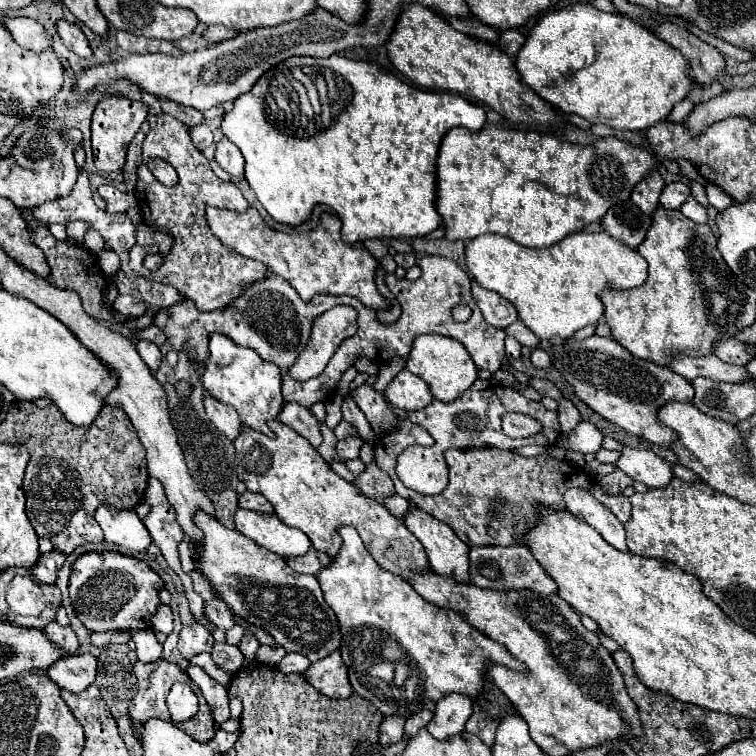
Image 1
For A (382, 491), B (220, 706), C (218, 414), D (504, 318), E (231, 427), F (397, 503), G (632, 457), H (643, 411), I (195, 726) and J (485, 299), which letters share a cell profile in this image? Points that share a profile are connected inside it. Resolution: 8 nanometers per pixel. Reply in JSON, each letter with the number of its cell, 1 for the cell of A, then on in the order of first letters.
{"A":1,"B":2,"C":3,"D":4,"E":3,"F":5,"G":6,"H":7,"I":8,"J":4}

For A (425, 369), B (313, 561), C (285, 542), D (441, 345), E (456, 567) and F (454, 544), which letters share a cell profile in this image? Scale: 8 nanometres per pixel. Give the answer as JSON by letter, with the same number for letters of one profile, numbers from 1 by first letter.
{"A":1,"B":2,"C":3,"D":1,"E":4,"F":4}

